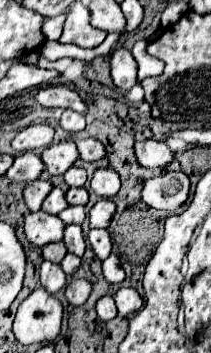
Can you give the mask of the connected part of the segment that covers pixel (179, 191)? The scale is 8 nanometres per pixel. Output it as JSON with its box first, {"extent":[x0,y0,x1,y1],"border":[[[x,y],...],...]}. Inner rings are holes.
{"extent":[141,171,189,211],"border":[[[181,171],[149,179],[141,191],[141,201],[159,211],[177,211],[189,197],[189,177]]]}

